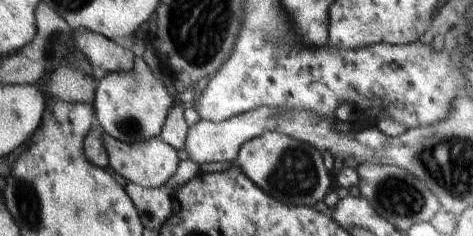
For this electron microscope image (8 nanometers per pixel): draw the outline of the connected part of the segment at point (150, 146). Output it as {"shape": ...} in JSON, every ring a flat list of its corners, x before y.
{"shape":[[103,133,102,141,109,157,109,166,124,179,143,188,162,188,174,175,180,163,177,151,160,137,137,144,127,144]]}

